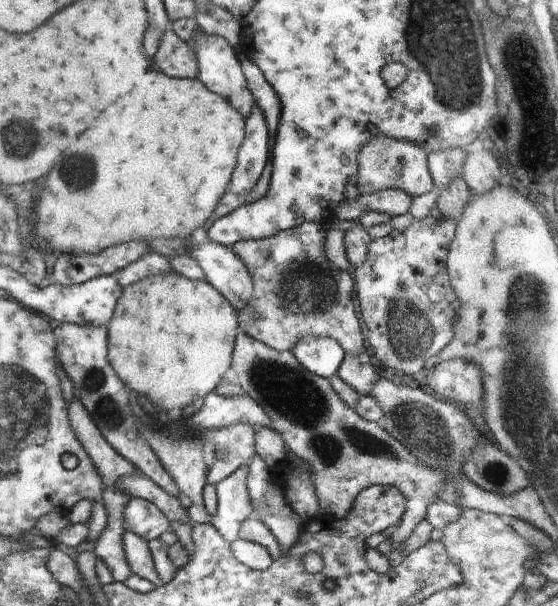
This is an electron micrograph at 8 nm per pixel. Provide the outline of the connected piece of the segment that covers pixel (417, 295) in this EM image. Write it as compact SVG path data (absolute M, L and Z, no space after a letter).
M442 218L442 221L432 225L425 220L414 219L408 228L393 228L389 235L370 240L367 259L355 267L355 291L360 302L358 311L362 313L362 320L368 328L365 333L368 350L371 356L375 356L375 364L400 370L406 380L424 369L428 358L439 354L452 340L459 301L449 281L446 259L456 227L457 223L452 219Z

